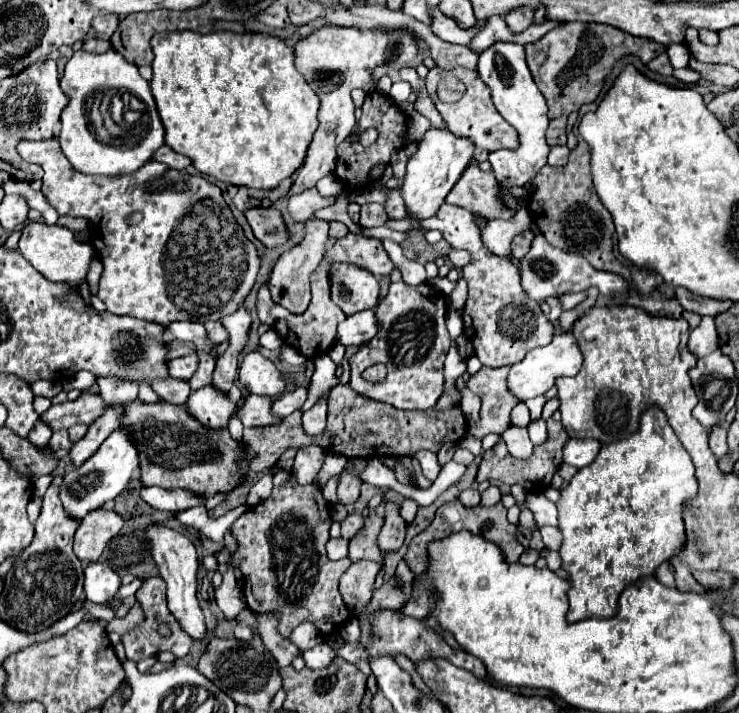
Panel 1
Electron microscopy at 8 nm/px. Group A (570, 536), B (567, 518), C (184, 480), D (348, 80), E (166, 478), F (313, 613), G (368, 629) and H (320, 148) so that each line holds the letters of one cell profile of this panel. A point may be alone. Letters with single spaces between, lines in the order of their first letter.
A B
C E
D H
F
G

